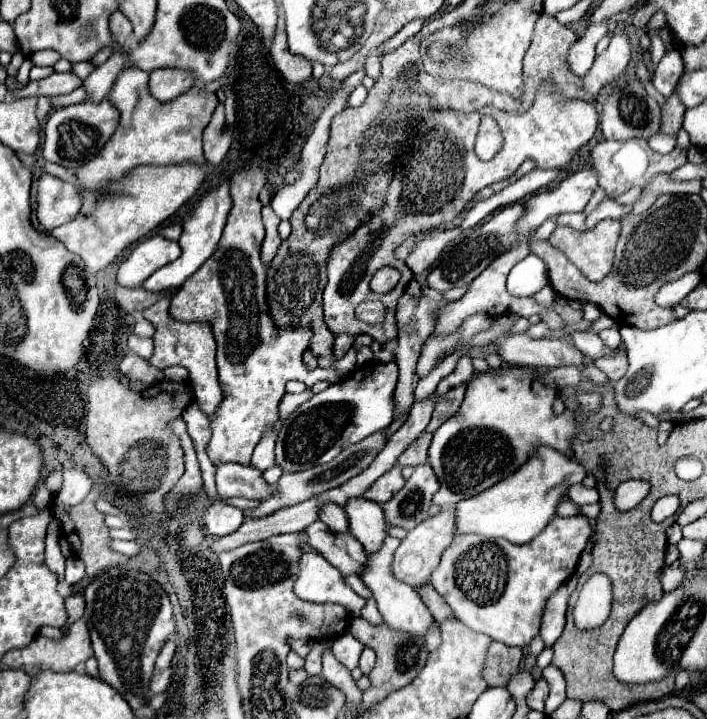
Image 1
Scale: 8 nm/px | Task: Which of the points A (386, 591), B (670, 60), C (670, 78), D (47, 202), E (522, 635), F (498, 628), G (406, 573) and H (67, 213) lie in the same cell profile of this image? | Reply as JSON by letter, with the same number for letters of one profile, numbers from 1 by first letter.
{"A":1,"B":2,"C":2,"D":3,"E":4,"F":4,"G":5,"H":3}

